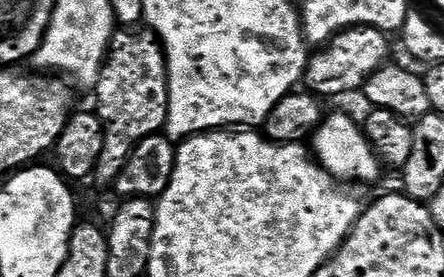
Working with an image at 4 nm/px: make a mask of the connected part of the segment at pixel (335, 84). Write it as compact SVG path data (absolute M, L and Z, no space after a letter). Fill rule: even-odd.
M353 26L349 30L340 30L310 57L303 77L304 85L322 99L333 98L336 94L349 94L352 90L360 91L365 81L390 61L389 42L385 38L388 38L386 31L370 26Z

